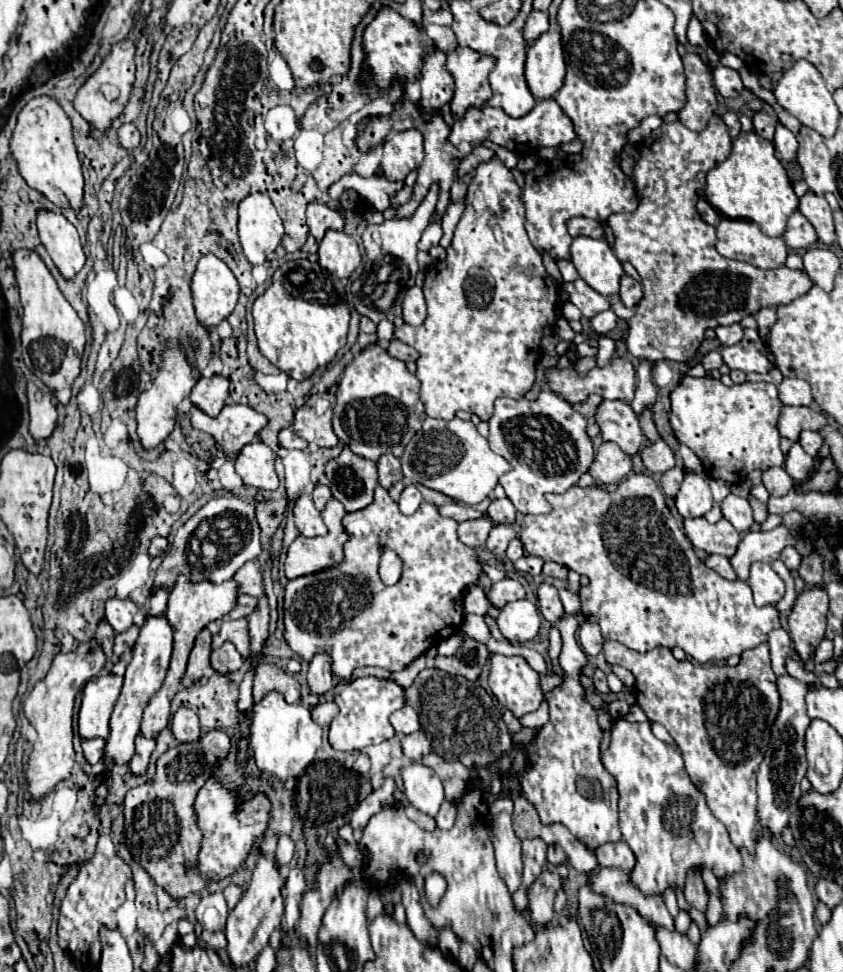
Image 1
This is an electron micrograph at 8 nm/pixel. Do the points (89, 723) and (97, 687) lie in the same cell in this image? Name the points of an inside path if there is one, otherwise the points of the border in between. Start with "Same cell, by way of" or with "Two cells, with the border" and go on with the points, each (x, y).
Same cell, by way of (92, 705)

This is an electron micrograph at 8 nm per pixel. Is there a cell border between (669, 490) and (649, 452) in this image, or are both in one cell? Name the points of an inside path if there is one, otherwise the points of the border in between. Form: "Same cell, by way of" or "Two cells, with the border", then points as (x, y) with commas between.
Two cells, with the border (661, 476), (664, 472), (667, 472), (668, 470), (675, 468), (675, 465), (677, 465)

